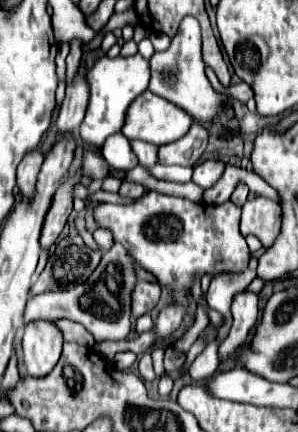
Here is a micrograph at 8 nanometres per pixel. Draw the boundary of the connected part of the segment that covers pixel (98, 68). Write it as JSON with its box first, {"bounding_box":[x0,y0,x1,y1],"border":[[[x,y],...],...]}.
{"bounding_box":[80,54,150,148],"border":[[[140,54],[128,56],[128,58],[126,56],[98,58],[88,72],[90,104],[88,104],[84,122],[80,126],[82,140],[88,146],[100,148],[108,136],[120,132],[122,122],[126,118],[126,106],[130,106],[130,102],[148,88],[148,80],[150,80],[150,64]]]}

